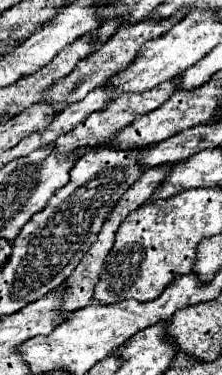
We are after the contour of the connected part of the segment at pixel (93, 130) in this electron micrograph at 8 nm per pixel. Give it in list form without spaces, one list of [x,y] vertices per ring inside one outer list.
[[[173,80],[163,82],[161,86],[157,86],[157,88],[153,88],[153,90],[147,90],[147,92],[143,92],[143,94],[121,94],[119,98],[111,100],[103,110],[89,114],[89,116],[87,116],[81,124],[77,124],[71,132],[61,134],[61,136],[53,142],[53,148],[57,150],[57,154],[63,154],[63,152],[73,150],[75,146],[97,146],[101,140],[111,138],[111,136],[113,136],[115,132],[119,132],[123,126],[131,124],[137,116],[149,114],[149,112],[153,112],[155,108],[159,108],[163,102],[169,100],[171,94],[173,94]]]

